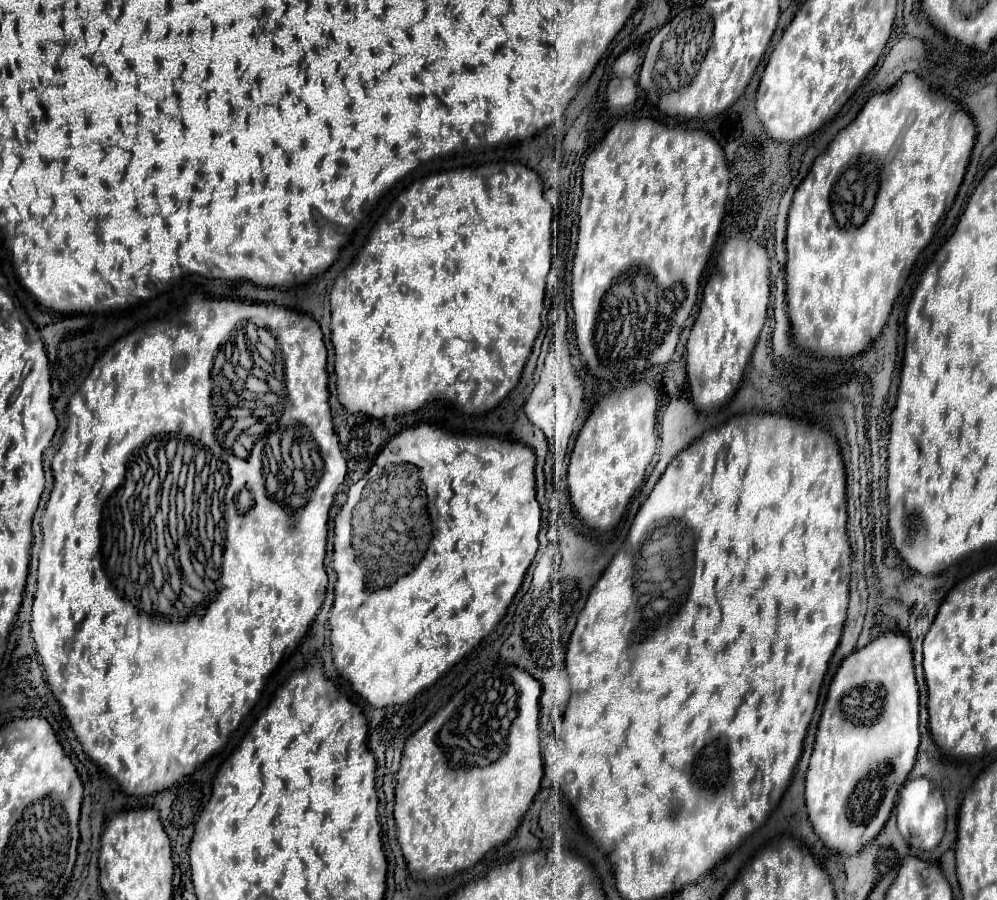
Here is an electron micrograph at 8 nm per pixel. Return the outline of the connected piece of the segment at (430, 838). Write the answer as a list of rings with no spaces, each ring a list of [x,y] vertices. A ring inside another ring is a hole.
[[[515,665],[495,669],[503,675],[475,675],[453,701],[439,709],[409,741],[405,741],[395,787],[397,839],[413,875],[419,879],[447,877],[469,869],[489,849],[501,845],[517,829],[543,777],[539,739],[541,685]]]

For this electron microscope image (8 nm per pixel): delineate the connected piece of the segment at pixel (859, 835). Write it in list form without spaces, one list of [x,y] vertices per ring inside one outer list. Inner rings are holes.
[[[885,631],[863,649],[853,651],[837,669],[817,725],[805,801],[811,825],[821,841],[845,855],[855,855],[883,829],[899,787],[915,765],[919,749],[919,691],[913,673],[911,643],[903,633]],[[891,765],[891,785],[879,807],[879,827],[855,827],[847,819],[847,799],[855,785],[875,767]]]

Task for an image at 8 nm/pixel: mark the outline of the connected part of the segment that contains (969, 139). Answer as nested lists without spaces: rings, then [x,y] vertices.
[[[905,73],[889,91],[873,95],[863,105],[859,115],[845,129],[841,129],[835,135],[835,139],[829,143],[829,147],[815,159],[807,177],[803,179],[803,183],[797,187],[793,195],[789,223],[787,223],[787,305],[789,305],[793,335],[795,335],[793,339],[797,347],[817,357],[853,357],[875,341],[875,337],[885,327],[893,301],[897,293],[902,290],[917,255],[929,245],[935,225],[955,201],[955,195],[959,191],[959,185],[963,181],[975,145],[975,133],[977,129],[969,111],[965,111],[959,103],[953,103],[949,97],[941,95],[937,89],[925,85],[923,79],[917,77],[915,73]]]

